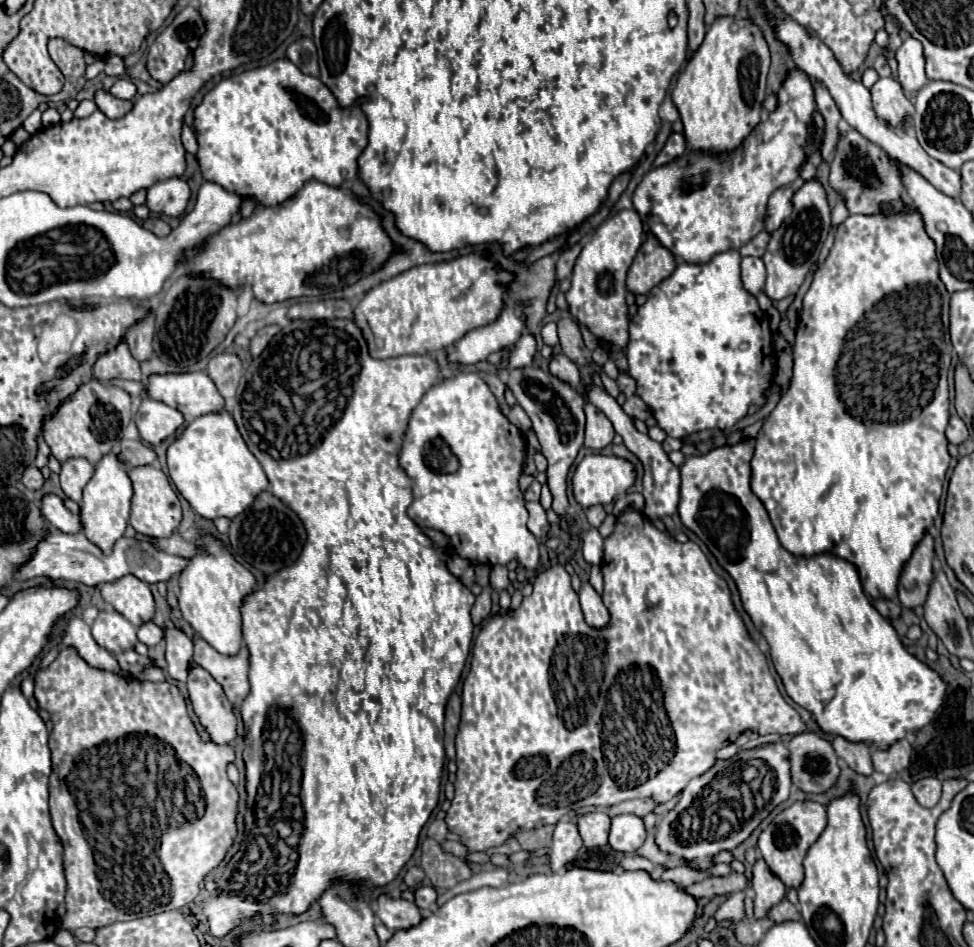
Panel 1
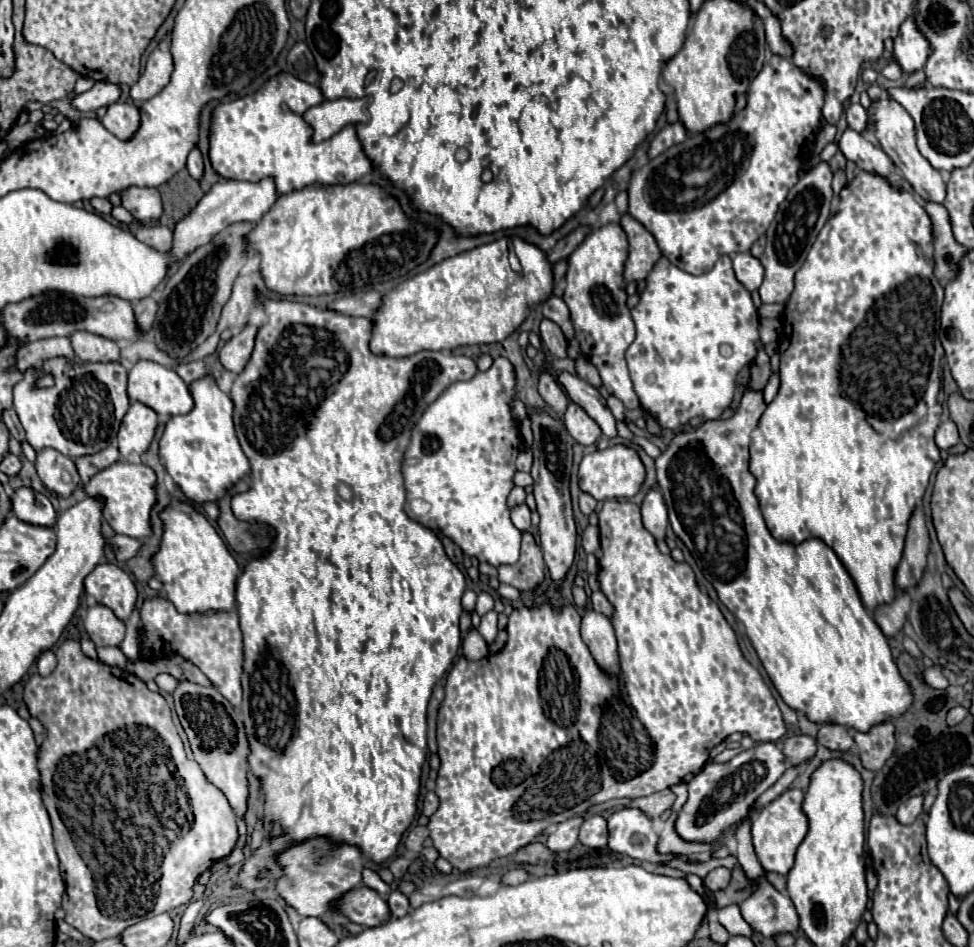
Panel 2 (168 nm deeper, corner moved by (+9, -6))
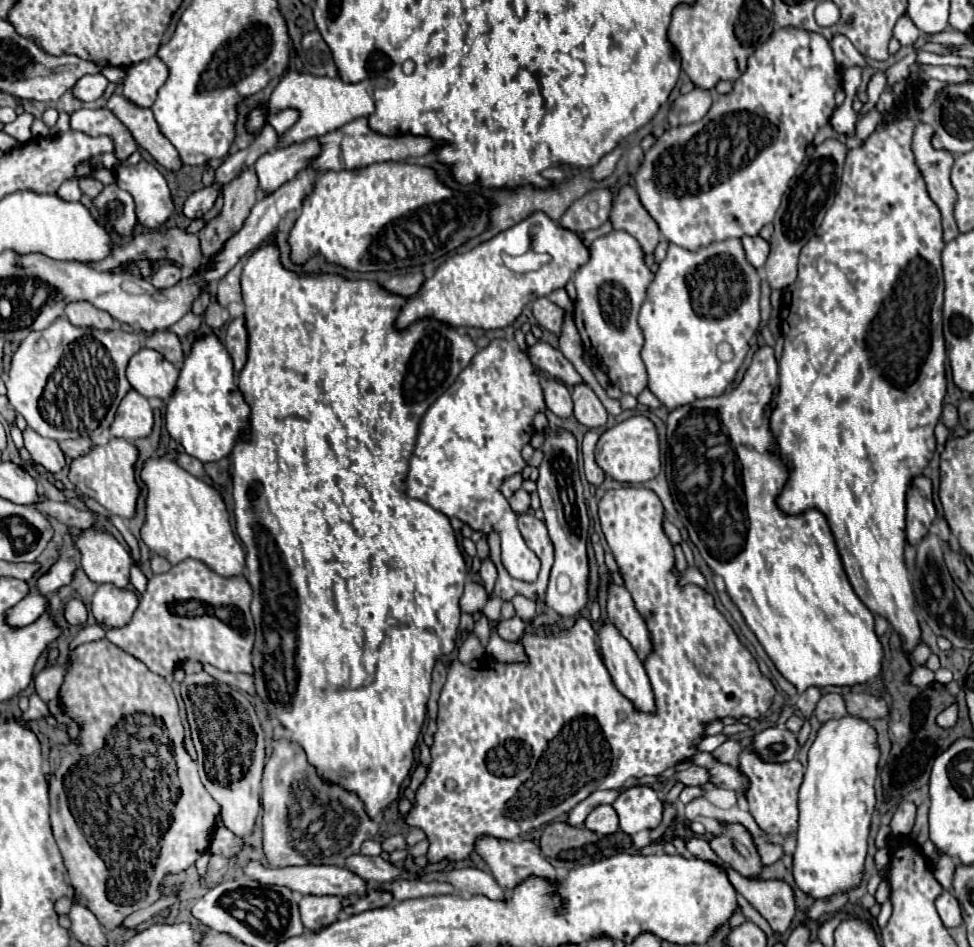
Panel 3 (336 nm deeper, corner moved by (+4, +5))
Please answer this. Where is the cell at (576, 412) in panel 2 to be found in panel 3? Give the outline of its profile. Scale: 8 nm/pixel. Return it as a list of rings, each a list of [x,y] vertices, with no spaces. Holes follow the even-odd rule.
[[[586,384],[574,386],[572,400],[574,400],[574,416],[580,424],[584,424],[586,428],[602,428],[606,424],[608,412],[590,386]]]

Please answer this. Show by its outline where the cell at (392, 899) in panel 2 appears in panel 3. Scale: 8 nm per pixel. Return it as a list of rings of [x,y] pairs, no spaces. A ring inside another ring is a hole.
[[[370,888],[370,892],[364,896],[364,898],[358,898],[352,906],[344,908],[346,914],[360,914],[360,912],[366,912],[366,910],[372,910],[372,908],[382,908],[382,906],[388,906],[394,902],[394,896],[392,892],[388,890],[378,890],[378,888]]]

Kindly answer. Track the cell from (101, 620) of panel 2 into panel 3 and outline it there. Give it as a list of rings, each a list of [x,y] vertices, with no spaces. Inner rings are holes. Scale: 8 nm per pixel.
[[[112,584],[98,586],[92,598],[92,614],[98,624],[110,628],[122,628],[130,622],[134,610],[138,606],[136,592],[120,590]]]

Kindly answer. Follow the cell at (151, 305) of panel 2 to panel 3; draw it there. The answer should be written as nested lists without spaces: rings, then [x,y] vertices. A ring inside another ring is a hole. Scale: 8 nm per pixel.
[[[162,264],[162,266],[152,274],[150,282],[152,282],[154,288],[164,290],[164,288],[176,286],[176,284],[180,282],[180,276],[182,276],[182,274],[180,274],[180,268],[178,268],[178,266],[174,266],[174,264]]]

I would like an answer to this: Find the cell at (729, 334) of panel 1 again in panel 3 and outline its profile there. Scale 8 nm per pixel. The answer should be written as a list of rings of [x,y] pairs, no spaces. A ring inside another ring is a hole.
[[[738,238],[714,242],[698,252],[684,250],[676,244],[668,246],[668,254],[660,262],[658,272],[646,290],[646,300],[638,316],[638,324],[644,334],[640,354],[648,372],[648,388],[668,410],[682,404],[692,404],[692,400],[724,394],[744,362],[750,350],[750,340],[760,326],[758,300],[760,276],[756,268],[748,264]]]

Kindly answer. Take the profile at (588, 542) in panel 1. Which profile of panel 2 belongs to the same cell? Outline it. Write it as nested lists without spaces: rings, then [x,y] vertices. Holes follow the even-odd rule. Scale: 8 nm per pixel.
[[[587,527],[585,531],[583,531],[583,549],[587,551],[587,553],[595,553],[597,549],[599,549],[599,531],[597,531],[597,527]]]

